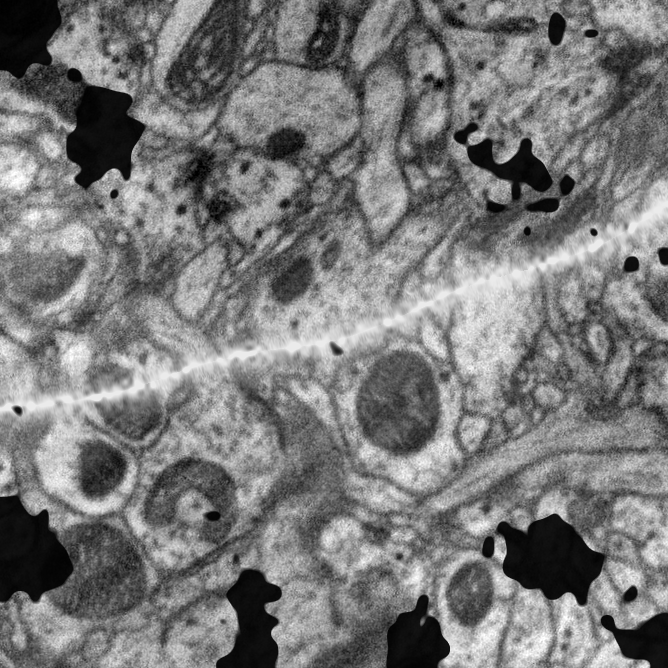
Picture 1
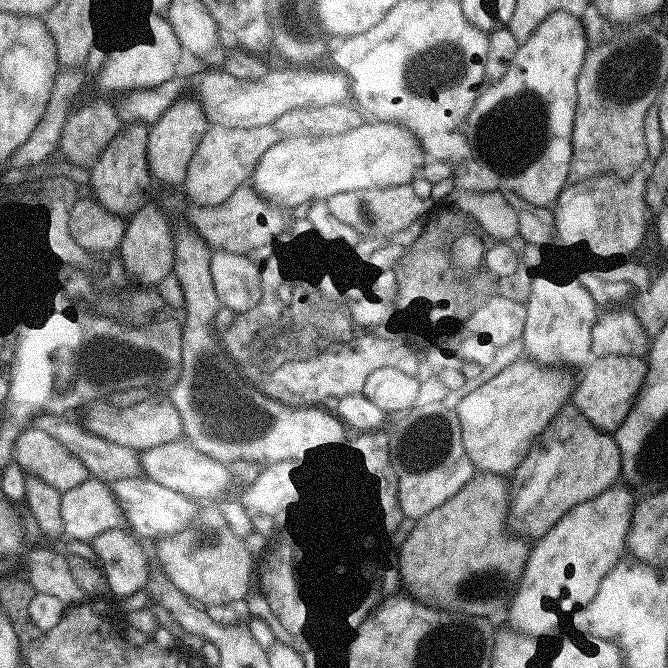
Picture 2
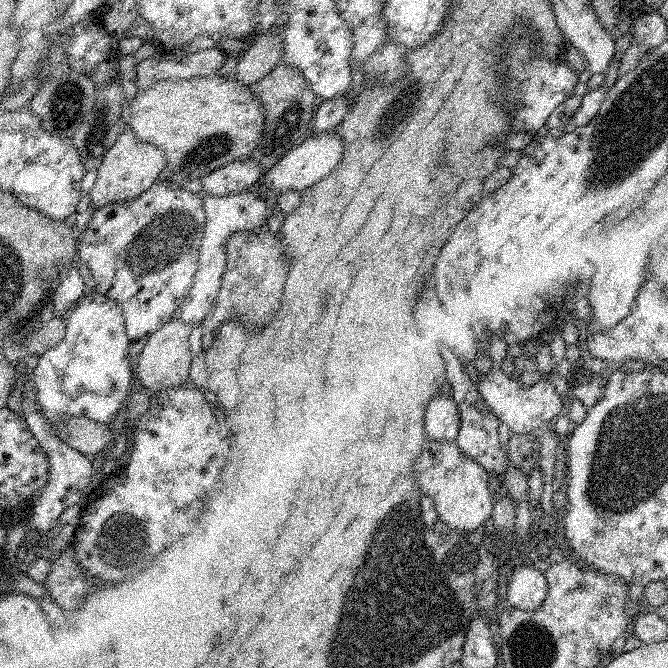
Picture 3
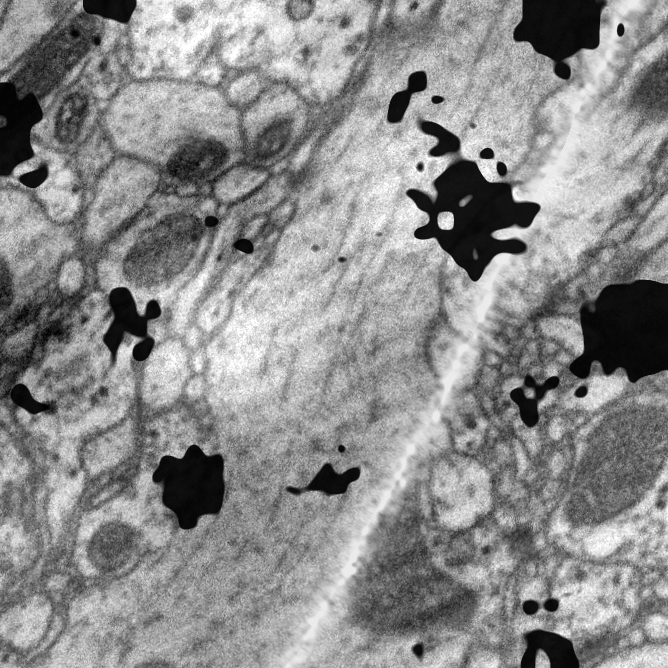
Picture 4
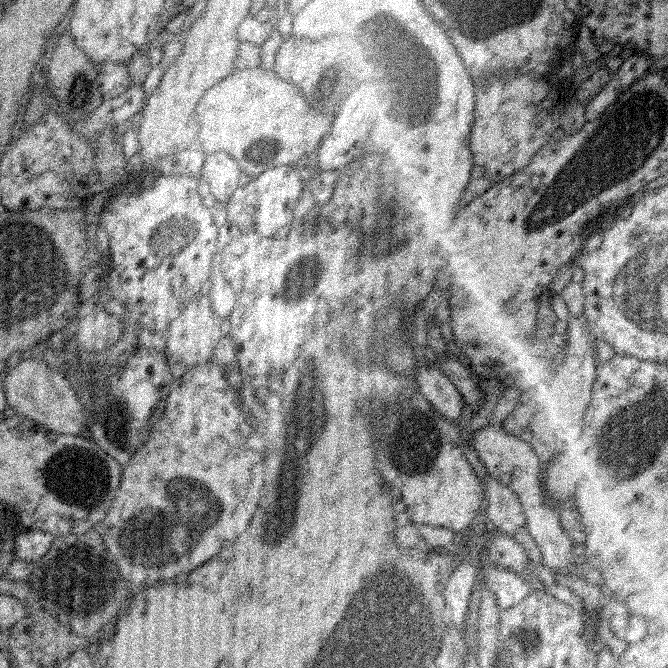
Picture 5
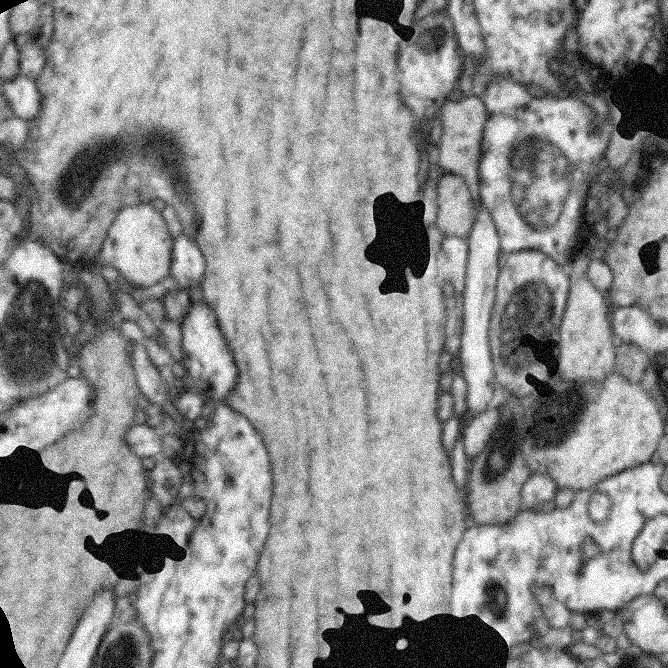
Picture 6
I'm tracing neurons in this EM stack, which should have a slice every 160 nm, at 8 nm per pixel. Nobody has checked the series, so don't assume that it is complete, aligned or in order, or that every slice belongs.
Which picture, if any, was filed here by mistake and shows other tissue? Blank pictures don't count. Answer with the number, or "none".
2

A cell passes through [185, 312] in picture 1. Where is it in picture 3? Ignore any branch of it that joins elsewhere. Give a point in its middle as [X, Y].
[165, 364]

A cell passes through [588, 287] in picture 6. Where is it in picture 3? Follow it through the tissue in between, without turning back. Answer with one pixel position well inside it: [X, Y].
[132, 167]

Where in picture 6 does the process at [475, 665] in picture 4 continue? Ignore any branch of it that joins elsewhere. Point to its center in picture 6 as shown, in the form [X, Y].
[25, 101]

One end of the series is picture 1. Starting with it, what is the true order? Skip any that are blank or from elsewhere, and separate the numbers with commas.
1, 5, 3, 4, 6

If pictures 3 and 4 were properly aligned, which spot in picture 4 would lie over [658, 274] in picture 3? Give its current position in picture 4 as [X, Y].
[656, 271]

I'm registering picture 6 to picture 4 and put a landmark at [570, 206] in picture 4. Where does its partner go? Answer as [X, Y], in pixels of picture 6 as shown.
[193, 553]

